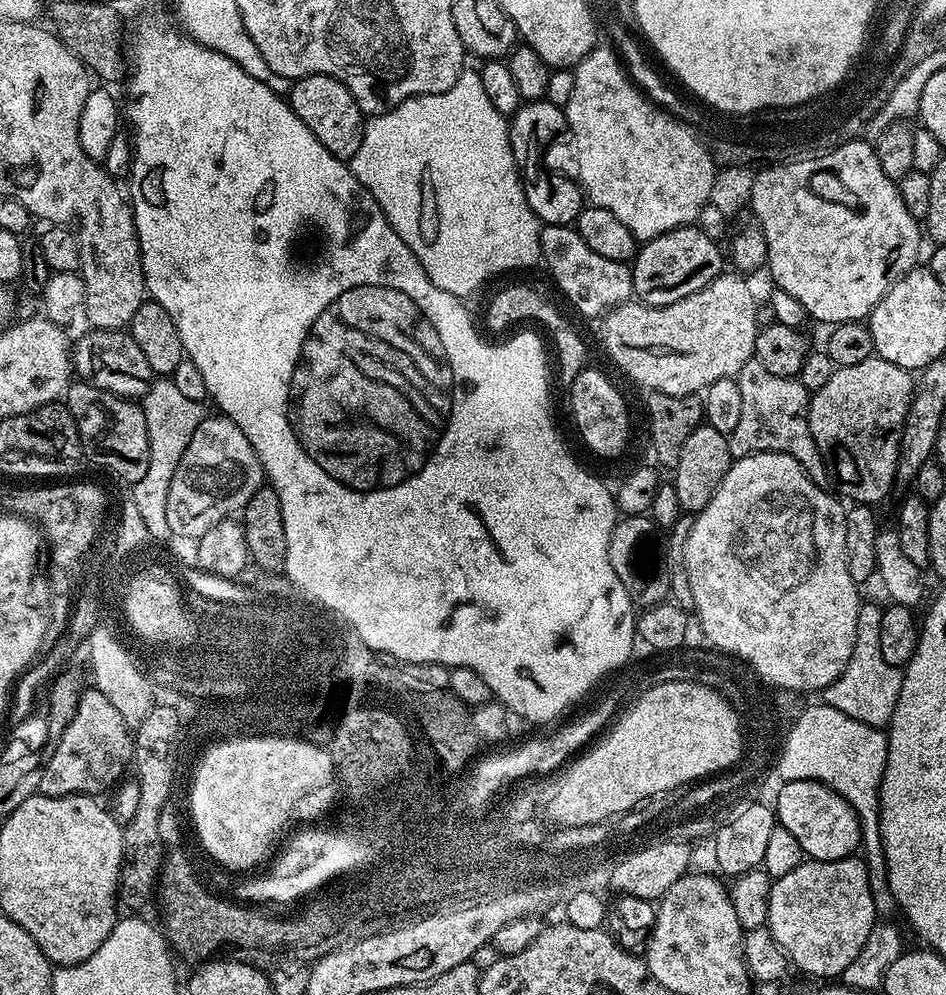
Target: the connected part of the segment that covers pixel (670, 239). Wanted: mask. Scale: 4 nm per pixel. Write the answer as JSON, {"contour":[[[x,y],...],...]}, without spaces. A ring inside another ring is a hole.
{"contour":[[[698,226],[675,228],[647,241],[630,264],[635,299],[642,304],[666,306],[678,302],[678,298],[686,298],[686,294],[702,290],[702,286],[725,271],[726,256],[720,246]]]}

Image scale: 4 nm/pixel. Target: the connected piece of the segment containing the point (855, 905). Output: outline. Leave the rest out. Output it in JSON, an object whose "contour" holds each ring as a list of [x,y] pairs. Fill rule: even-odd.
{"contour":[[[860,858],[843,860],[805,859],[798,870],[774,881],[768,899],[767,927],[793,969],[801,968],[808,978],[840,978],[846,966],[866,946],[870,930],[878,922],[870,894],[868,866]]]}

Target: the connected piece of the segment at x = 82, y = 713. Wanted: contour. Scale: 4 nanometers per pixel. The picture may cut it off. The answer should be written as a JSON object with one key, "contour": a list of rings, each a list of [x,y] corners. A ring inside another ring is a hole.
{"contour":[[[94,686],[85,687],[80,693],[73,717],[65,726],[64,733],[55,741],[56,749],[53,750],[52,757],[42,764],[39,795],[83,794],[95,797],[100,794],[96,792],[106,791],[113,783],[112,788],[125,775],[124,767],[127,764],[129,767],[132,760],[133,739],[130,726],[122,722],[122,714],[114,710],[110,698],[106,698],[106,694],[102,694]]]}

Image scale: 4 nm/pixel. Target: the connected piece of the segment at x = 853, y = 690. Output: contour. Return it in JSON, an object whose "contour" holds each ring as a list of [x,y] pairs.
{"contour":[[[863,601],[855,627],[855,646],[847,665],[834,683],[822,690],[823,703],[867,725],[885,727],[892,719],[898,694],[901,693],[903,671],[892,667],[882,655],[878,627],[881,626],[883,607]]]}

